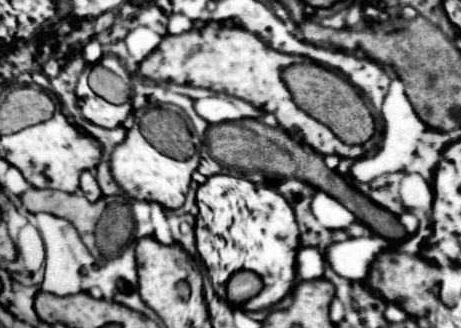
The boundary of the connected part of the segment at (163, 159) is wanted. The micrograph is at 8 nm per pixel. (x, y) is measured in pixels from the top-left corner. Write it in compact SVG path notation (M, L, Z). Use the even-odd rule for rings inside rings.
M138 122L128 130L126 140L114 148L110 154L110 166L112 166L112 176L118 182L118 186L136 200L148 200L148 202L158 202L164 208L176 210L184 204L188 186L192 182L192 172L200 164L200 154L194 154L188 160L174 160L162 152L158 152L140 132Z

